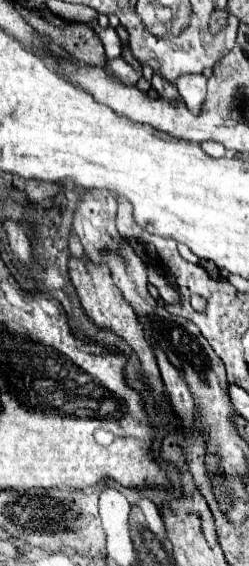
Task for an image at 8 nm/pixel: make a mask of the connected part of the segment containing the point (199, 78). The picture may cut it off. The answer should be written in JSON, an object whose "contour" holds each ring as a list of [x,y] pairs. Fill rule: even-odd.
{"contour":[[[196,75],[196,77],[180,77],[180,81],[176,81],[176,89],[180,93],[180,97],[184,99],[186,107],[192,113],[202,113],[202,105],[206,101],[206,77],[204,75]]]}

